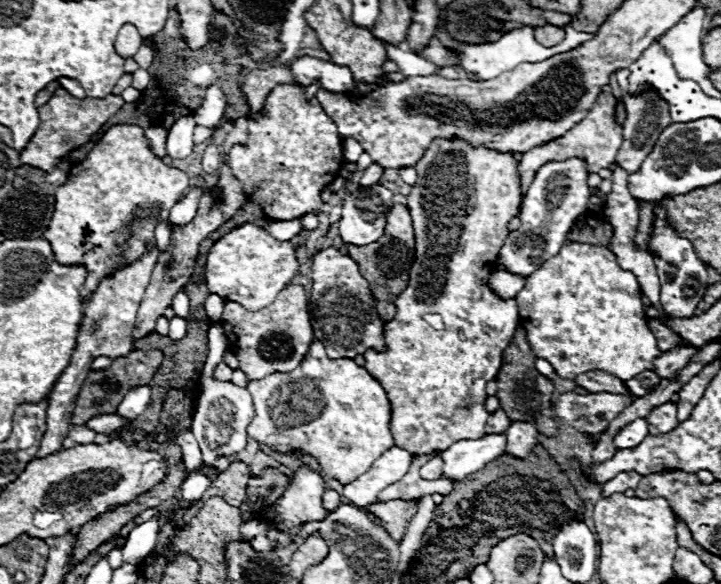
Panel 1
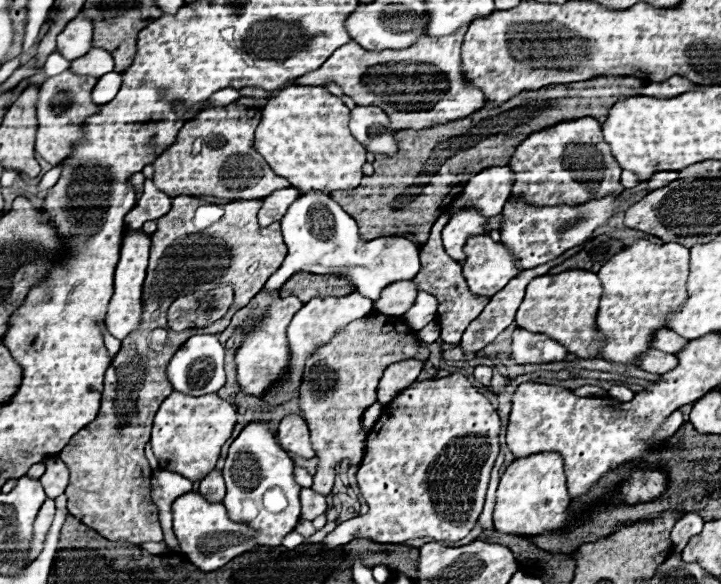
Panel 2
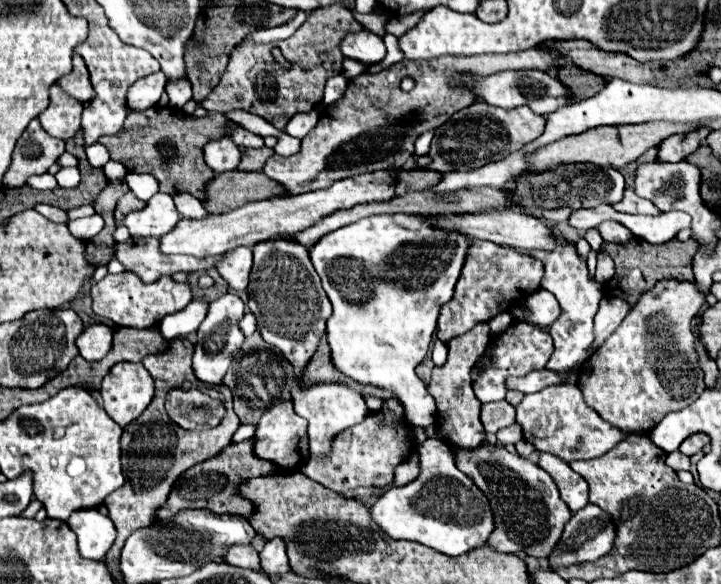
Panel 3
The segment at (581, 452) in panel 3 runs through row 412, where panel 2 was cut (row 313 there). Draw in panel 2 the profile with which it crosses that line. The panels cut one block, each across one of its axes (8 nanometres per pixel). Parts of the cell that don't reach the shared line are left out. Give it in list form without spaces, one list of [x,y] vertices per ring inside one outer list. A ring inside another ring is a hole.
[[[566,270],[562,274],[538,276],[526,286],[524,302],[516,312],[516,324],[518,328],[524,328],[528,332],[552,336],[552,340],[560,342],[568,350],[568,354],[574,354],[576,358],[592,360],[600,354],[604,342],[596,328],[600,292],[602,284],[594,272]]]

